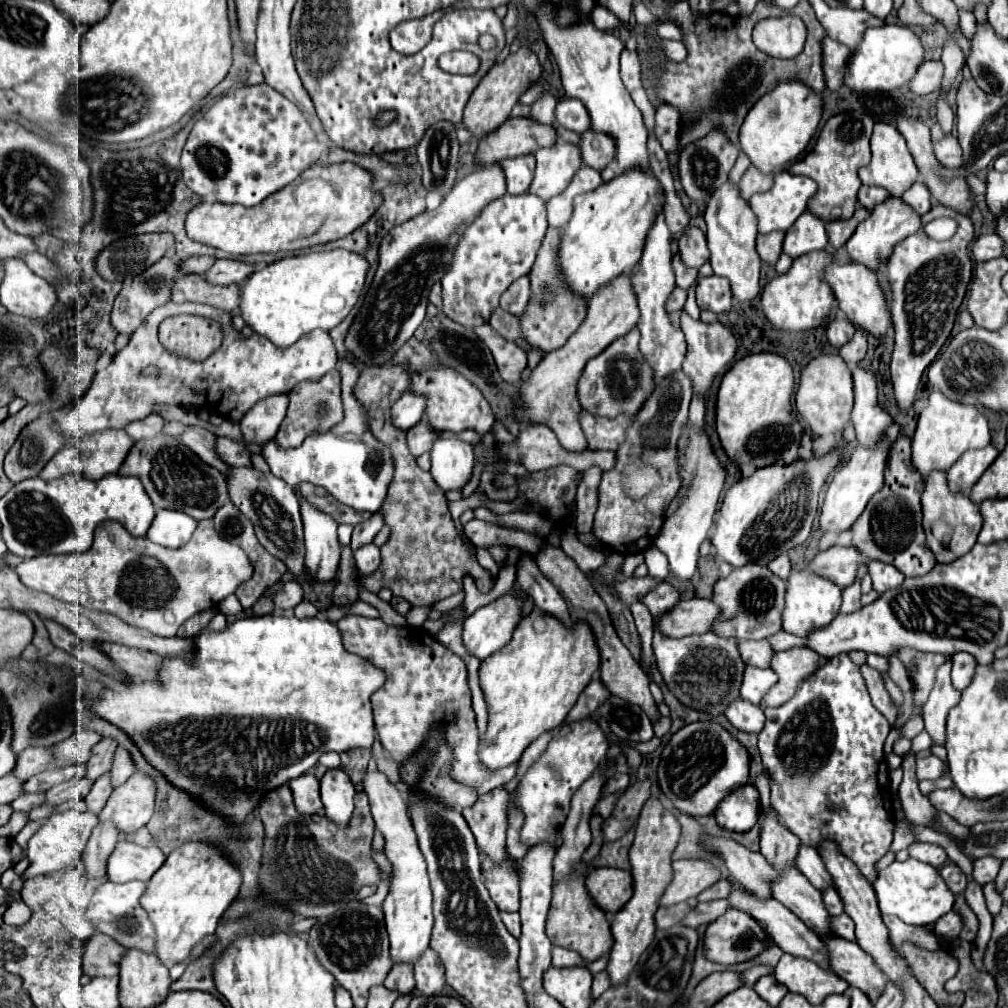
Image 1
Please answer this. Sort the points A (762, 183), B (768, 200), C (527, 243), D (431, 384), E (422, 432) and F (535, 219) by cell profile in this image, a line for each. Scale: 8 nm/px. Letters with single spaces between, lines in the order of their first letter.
A
B
C F
D
E

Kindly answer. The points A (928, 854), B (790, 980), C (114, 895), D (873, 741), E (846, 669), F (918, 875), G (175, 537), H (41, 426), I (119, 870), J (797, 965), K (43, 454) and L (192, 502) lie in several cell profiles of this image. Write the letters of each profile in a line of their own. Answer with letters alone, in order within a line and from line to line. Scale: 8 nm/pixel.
A
B J
C
D E
F
G
H K
I
L

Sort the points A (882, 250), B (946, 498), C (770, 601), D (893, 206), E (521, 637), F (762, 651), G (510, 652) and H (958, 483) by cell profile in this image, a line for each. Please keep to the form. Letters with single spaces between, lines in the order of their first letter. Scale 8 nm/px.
A D
B
C
E G
F
H

